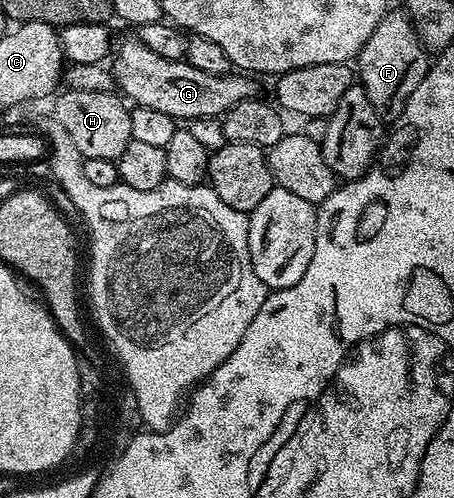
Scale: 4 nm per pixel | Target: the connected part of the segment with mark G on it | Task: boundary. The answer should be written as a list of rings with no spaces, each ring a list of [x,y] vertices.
[[[136,37],[123,40],[118,47],[116,44],[111,55],[111,70],[116,86],[126,100],[134,99],[132,102],[138,107],[159,109],[159,113],[167,113],[178,121],[224,116],[236,103],[254,94],[244,74],[203,73],[203,69],[195,69],[187,61],[159,57],[159,53],[147,49],[147,45],[143,45],[143,41]]]

